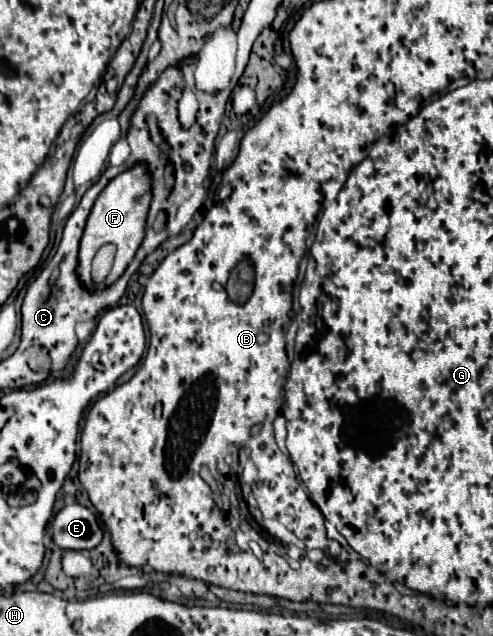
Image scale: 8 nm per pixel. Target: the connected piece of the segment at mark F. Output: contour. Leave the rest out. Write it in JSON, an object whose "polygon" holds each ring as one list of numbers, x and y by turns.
{"polygon":[[135,163,127,171,119,173,99,193,99,197,91,209,91,215,87,219,87,227,85,227,85,233,81,239,81,247,79,247,79,277,89,289,93,289,91,261,103,243,115,243,117,245,113,269,107,275,105,285,111,285,125,271,125,267,131,263,135,251,139,249,139,245,145,237,145,221,147,221,149,205,151,205,151,173,147,171,147,167,143,167,143,163]]}

